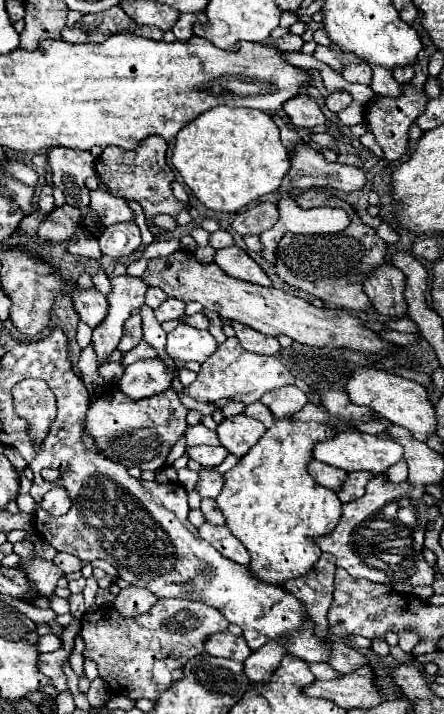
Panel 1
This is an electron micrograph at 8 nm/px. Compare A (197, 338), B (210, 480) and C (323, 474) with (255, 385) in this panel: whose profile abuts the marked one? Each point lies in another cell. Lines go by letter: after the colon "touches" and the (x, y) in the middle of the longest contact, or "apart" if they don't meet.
A: touches (211, 354)
B: apart
C: apart

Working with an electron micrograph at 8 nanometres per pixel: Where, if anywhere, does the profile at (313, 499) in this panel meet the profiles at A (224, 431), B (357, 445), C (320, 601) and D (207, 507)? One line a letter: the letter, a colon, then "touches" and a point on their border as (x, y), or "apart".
A: touches (253, 444)
B: touches (322, 441)
C: touches (304, 573)
D: touches (220, 510)

